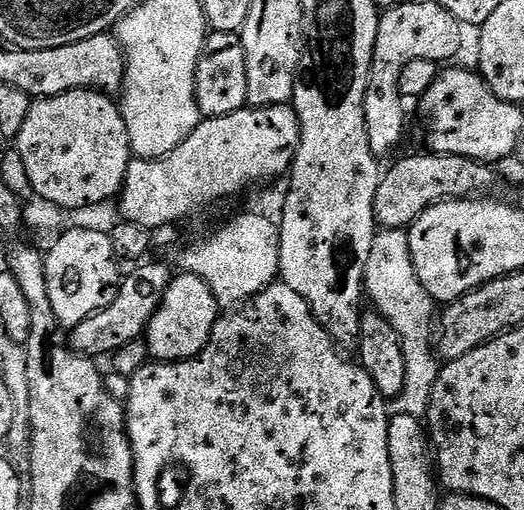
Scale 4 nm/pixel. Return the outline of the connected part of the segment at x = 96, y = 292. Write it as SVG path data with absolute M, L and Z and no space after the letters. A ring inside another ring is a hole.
M70 228L57 240L49 254L44 255L46 294L54 319L60 324L62 322L65 328L72 328L113 303L119 285L119 271L113 261L110 235Z

